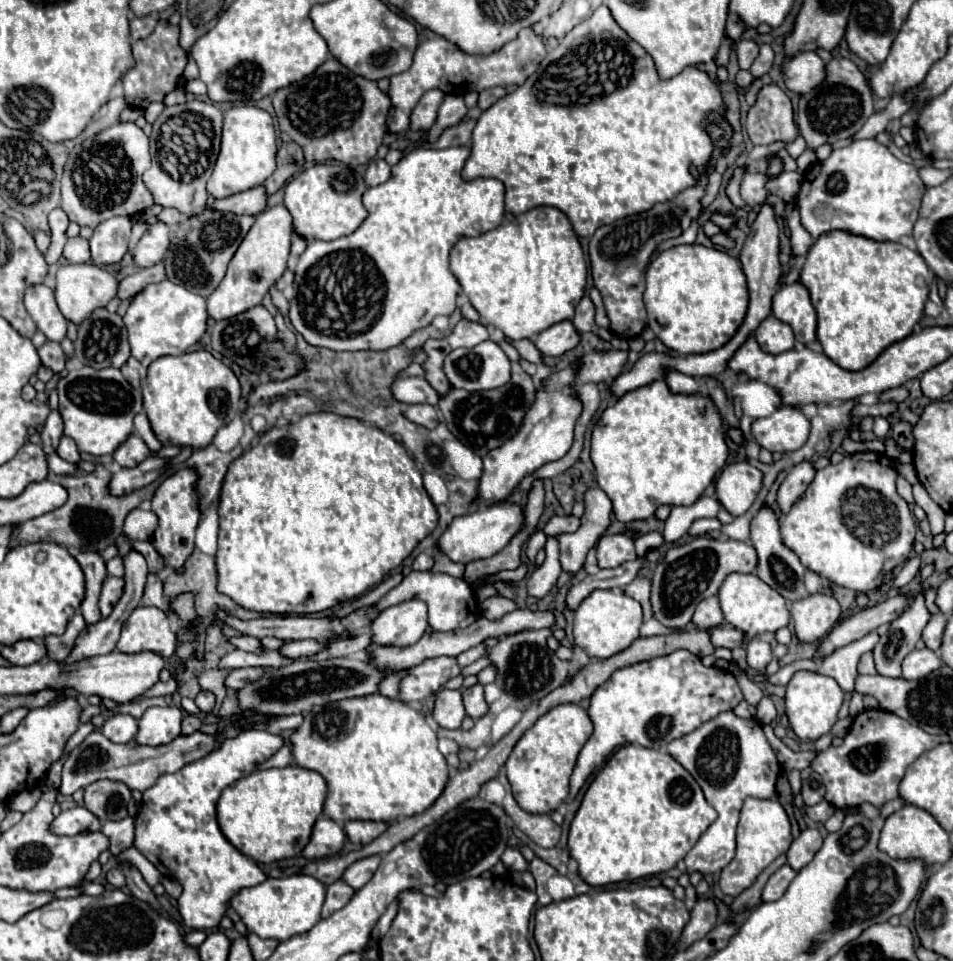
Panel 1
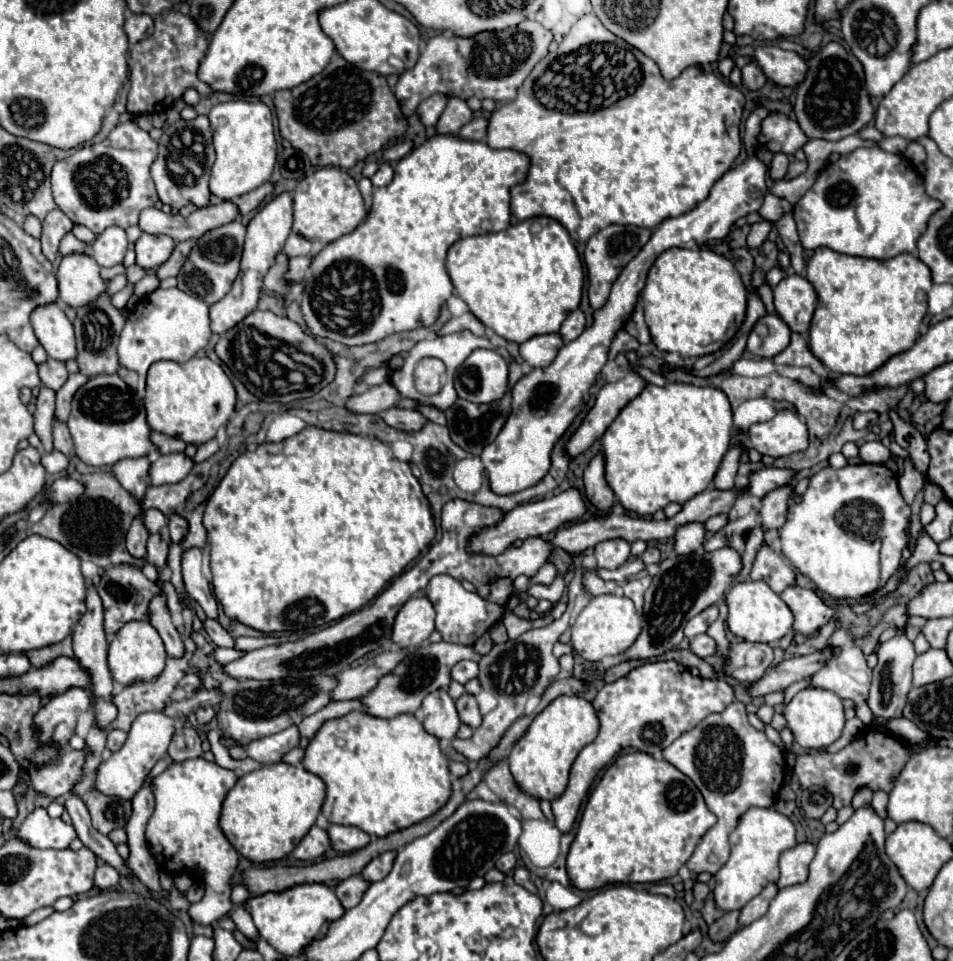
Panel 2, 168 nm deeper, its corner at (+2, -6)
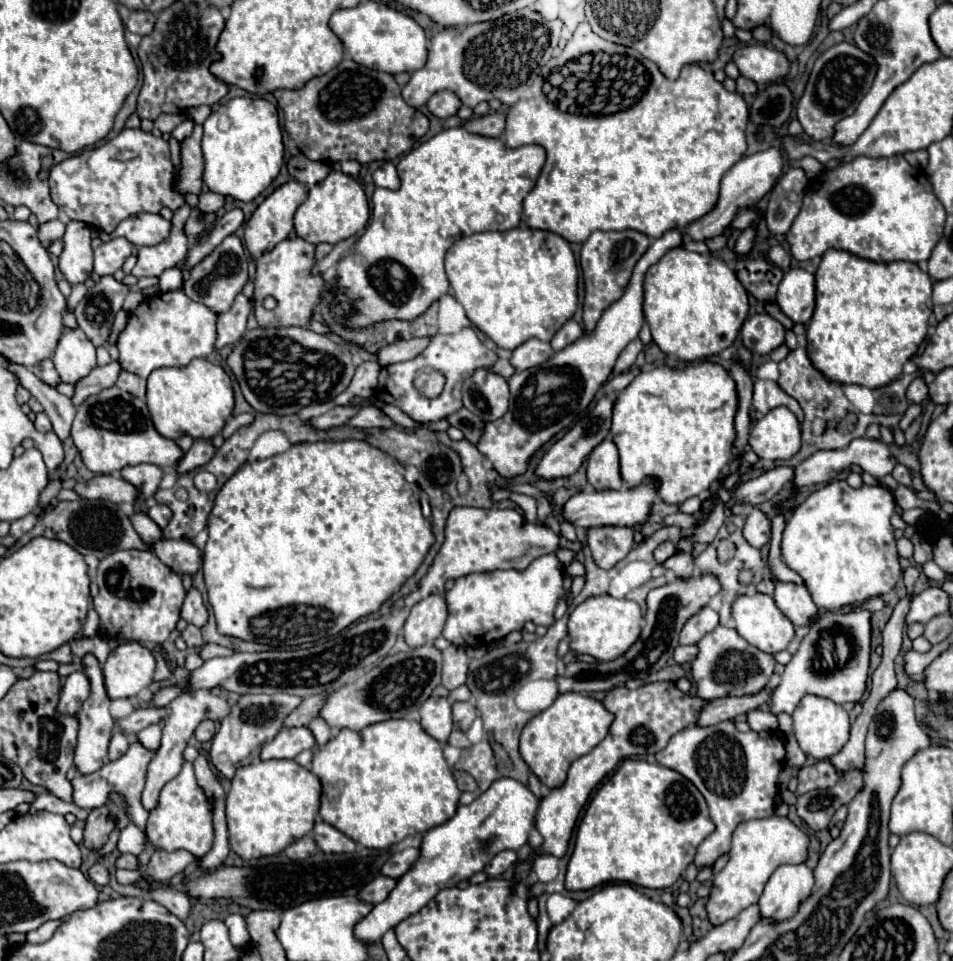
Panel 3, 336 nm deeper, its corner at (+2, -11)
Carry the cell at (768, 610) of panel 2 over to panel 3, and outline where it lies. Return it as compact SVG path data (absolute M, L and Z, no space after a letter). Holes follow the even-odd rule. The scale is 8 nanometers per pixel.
M754 593L754 595L740 595L732 603L732 619L736 623L736 631L754 647L758 647L764 653L776 655L778 651L788 649L790 641L794 639L794 625L784 617L784 613L776 607L774 599L764 593Z

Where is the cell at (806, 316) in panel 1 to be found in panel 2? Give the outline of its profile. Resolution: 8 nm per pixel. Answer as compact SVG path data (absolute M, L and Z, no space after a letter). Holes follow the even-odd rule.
M790 274L774 288L776 314L788 328L800 336L808 336L816 306L816 292L804 276Z

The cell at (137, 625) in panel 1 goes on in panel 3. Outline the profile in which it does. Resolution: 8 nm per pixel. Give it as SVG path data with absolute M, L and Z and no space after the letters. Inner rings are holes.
M140 643L116 647L102 665L104 687L108 697L122 699L138 695L144 687L152 683L154 669L156 669L154 657Z

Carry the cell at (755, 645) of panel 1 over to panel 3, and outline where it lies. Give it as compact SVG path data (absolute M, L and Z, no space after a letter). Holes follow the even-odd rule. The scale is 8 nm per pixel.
M718 625L712 633L706 633L698 641L698 655L692 661L692 683L696 685L696 697L704 701L714 701L720 697L742 697L758 693L770 685L770 677L774 673L774 657L752 647L744 641L736 629Z

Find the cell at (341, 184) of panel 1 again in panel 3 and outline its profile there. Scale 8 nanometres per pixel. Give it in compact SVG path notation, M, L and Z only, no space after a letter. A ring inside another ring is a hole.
M332 171L324 181L310 187L308 199L298 207L294 215L294 229L308 243L336 245L362 231L368 219L370 219L370 207L362 185L354 177L344 175L342 171Z

